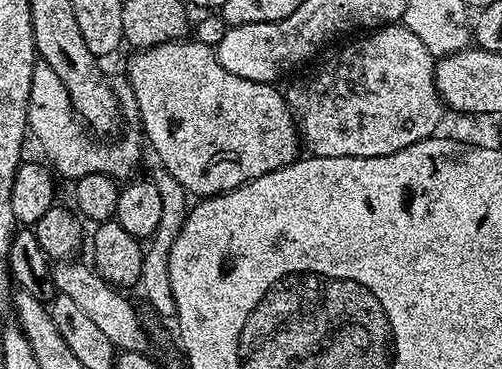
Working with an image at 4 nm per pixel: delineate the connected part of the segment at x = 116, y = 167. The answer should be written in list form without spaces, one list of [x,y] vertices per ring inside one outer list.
[[[42,61],[37,62],[32,71],[31,95],[28,96],[28,125],[28,132],[32,135],[32,138],[34,135],[44,155],[51,161],[52,170],[59,177],[61,175],[67,178],[67,181],[74,181],[91,174],[107,174],[114,179],[122,179],[121,177],[127,179],[133,175],[131,173],[135,169],[138,170],[142,162],[141,149],[143,139],[140,132],[138,130],[135,130],[136,132],[129,131],[115,143],[93,138],[75,113],[70,96],[67,95],[67,89],[63,86],[63,81],[59,79],[59,75],[51,69],[49,64]]]

